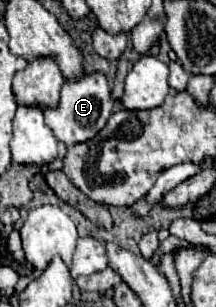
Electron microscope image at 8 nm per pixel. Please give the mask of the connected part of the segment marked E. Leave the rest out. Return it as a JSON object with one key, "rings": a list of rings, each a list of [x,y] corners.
{"rings":[[[84,74],[82,78],[70,82],[66,80],[60,92],[60,102],[54,108],[44,108],[44,120],[54,136],[66,146],[86,142],[104,130],[110,114],[114,112],[116,100],[110,96],[110,86],[104,74]]]}

